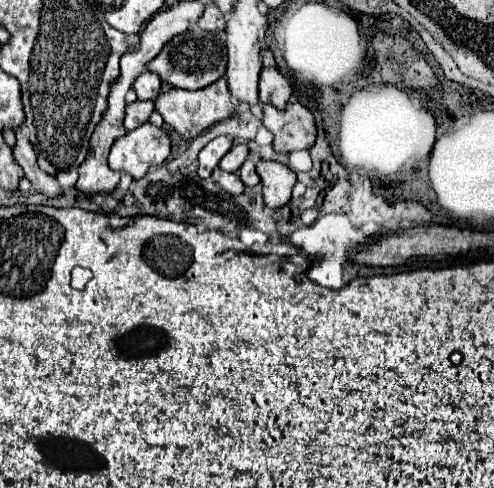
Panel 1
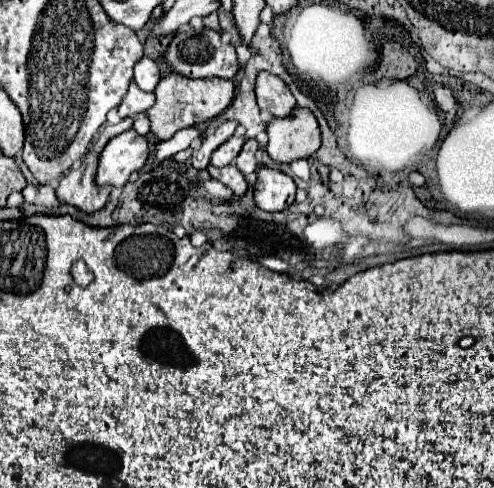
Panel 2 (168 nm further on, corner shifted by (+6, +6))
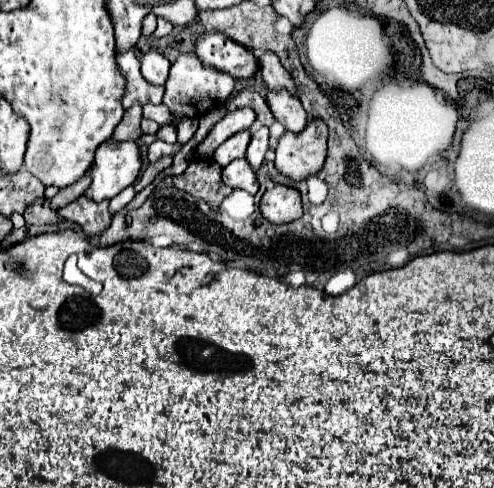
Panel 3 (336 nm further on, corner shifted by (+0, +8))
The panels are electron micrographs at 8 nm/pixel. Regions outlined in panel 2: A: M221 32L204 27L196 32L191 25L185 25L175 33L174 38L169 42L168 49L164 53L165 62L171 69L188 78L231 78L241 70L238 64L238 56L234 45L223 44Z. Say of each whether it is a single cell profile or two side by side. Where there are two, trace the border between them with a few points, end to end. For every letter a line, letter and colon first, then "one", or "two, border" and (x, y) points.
A: one

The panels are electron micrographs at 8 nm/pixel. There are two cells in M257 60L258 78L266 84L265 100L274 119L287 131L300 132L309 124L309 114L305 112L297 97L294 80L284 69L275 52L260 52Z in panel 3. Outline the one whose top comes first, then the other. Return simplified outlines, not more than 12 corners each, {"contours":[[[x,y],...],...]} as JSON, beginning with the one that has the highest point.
{"contours":[[[272,51],[258,54],[258,78],[266,89],[287,88],[297,95],[294,80]],[[266,89],[274,119],[297,133],[309,124],[297,95]]]}

